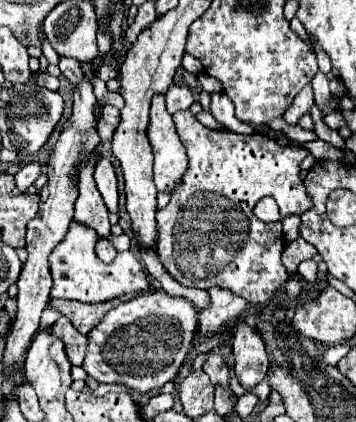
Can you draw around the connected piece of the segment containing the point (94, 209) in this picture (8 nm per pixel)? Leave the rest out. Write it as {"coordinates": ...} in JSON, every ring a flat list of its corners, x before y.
{"coordinates":[[94,151,94,161,90,161,90,165,82,167,80,173,80,195,76,199,76,207,74,207,74,221,82,223,86,227,92,227,98,237,108,239,110,237,110,223,108,223,108,209,104,205,102,195,96,189,94,183,94,165,98,163,100,155,98,151]]}

